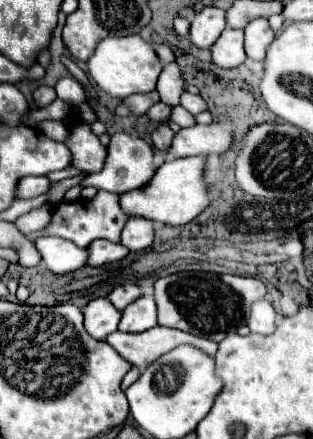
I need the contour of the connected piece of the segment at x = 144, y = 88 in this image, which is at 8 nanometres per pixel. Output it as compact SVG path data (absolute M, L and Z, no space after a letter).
M128 35L128 37L106 37L102 39L92 57L88 59L88 73L96 81L96 85L110 97L124 99L132 93L148 93L156 89L158 75L162 71L162 65L154 53L154 49L140 37L140 35Z

